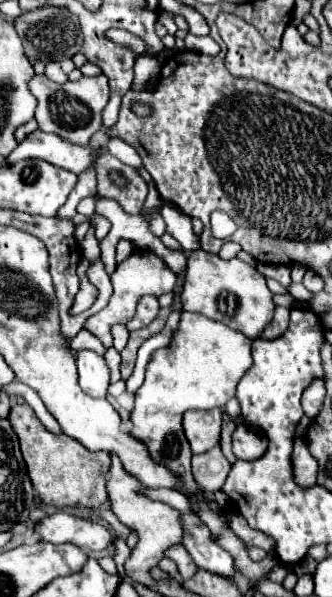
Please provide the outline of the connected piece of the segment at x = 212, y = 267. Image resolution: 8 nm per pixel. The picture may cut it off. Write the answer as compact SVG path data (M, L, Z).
M202 249L188 255L186 281L182 289L182 307L184 311L202 313L208 319L220 321L230 329L248 335L250 339L256 339L274 315L272 293L254 265L244 263L238 257L224 261L218 255L206 253Z

